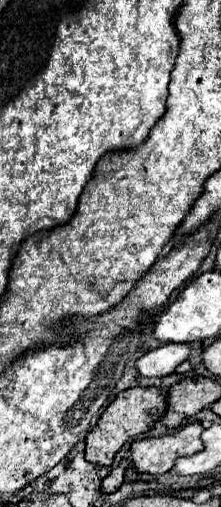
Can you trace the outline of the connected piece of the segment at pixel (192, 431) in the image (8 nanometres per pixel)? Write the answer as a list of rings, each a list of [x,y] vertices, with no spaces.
[[[189,423],[173,435],[145,437],[131,443],[133,465],[139,473],[161,475],[171,471],[177,457],[187,457],[203,449],[199,439],[203,427],[201,423]]]

